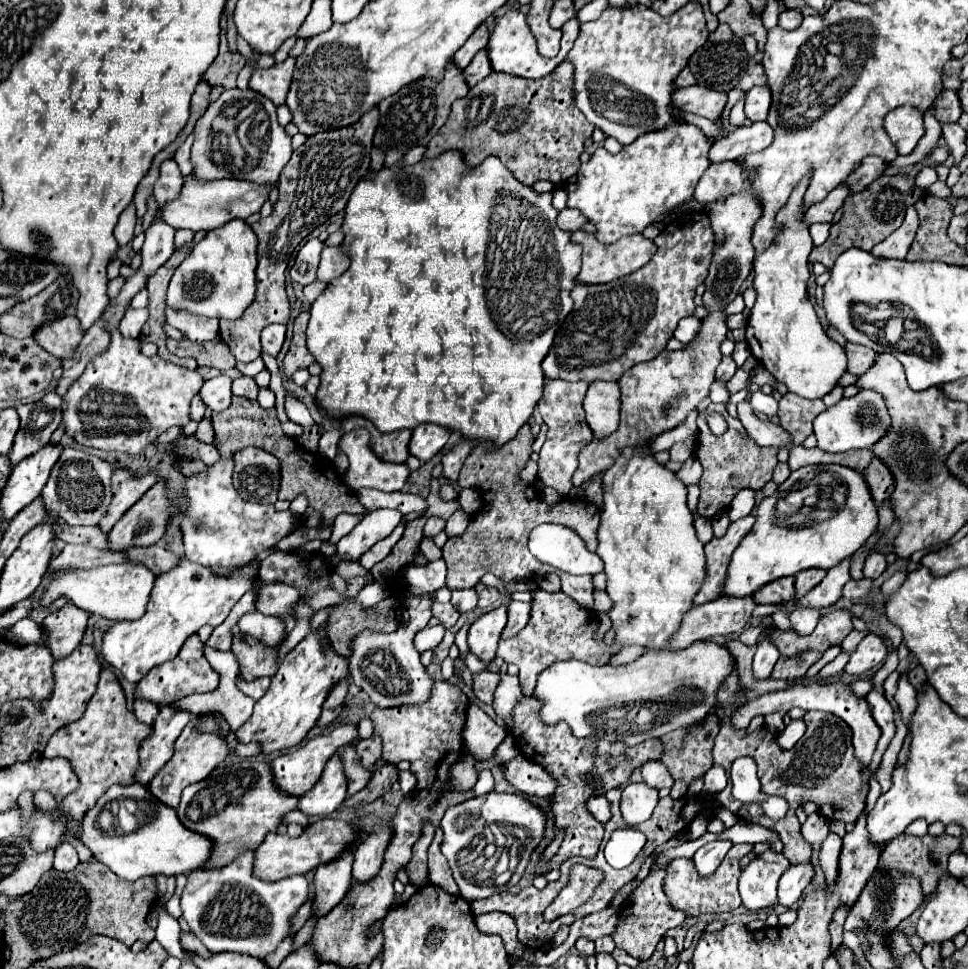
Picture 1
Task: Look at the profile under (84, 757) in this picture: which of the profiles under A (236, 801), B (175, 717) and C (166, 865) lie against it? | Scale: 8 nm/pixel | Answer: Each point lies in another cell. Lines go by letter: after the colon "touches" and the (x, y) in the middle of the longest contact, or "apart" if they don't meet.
A: apart
B: touches (139, 754)
C: touches (99, 799)

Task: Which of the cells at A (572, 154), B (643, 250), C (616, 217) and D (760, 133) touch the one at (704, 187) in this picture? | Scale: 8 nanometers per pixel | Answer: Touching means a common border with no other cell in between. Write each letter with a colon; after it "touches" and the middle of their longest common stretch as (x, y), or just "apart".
A: apart
B: apart
C: touches (699, 180)
D: touches (726, 161)

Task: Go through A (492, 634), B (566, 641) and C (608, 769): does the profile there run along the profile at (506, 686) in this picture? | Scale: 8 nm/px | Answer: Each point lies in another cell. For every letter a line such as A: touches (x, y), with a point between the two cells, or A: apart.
A: apart
B: touches (520, 685)
C: touches (511, 714)

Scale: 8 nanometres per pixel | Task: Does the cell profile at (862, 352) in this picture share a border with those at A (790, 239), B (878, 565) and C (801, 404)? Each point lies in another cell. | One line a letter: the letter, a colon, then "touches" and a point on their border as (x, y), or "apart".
A: touches (847, 359)
B: apart
C: apart

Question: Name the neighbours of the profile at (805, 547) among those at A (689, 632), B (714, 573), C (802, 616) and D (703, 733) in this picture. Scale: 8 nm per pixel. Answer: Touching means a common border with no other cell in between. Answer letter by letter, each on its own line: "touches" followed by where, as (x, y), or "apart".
A: touches (737, 596)
B: touches (734, 550)
C: apart
D: apart

